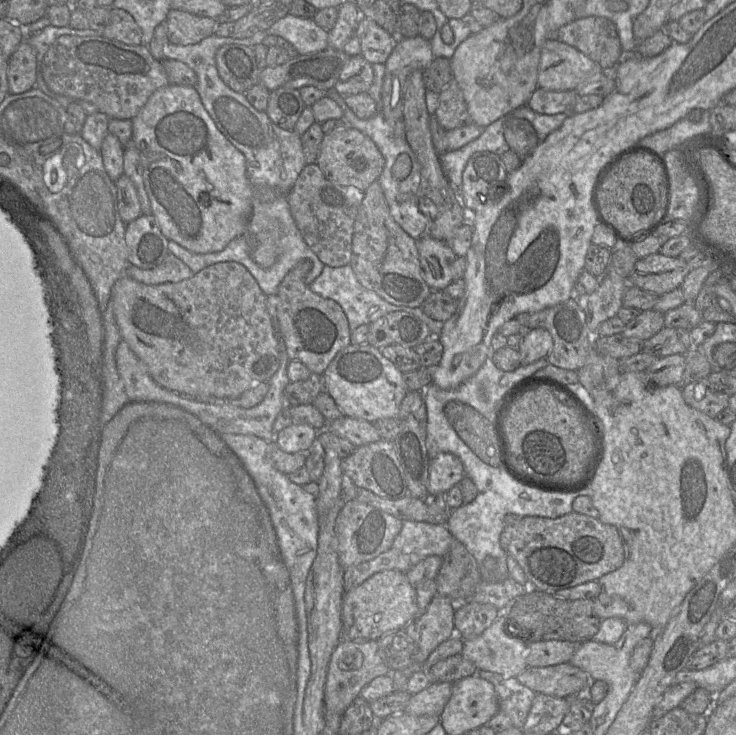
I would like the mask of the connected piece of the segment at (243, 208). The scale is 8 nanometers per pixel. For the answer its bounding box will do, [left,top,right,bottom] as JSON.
[131,84,254,254]

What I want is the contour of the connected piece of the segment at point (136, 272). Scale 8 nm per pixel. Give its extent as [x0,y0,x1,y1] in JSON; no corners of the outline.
[123,252,194,285]

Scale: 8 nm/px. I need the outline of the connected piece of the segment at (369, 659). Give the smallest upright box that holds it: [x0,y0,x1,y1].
[325,637,390,715]

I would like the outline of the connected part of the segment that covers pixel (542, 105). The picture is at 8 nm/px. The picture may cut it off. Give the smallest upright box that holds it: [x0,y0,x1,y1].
[527,87,580,115]

